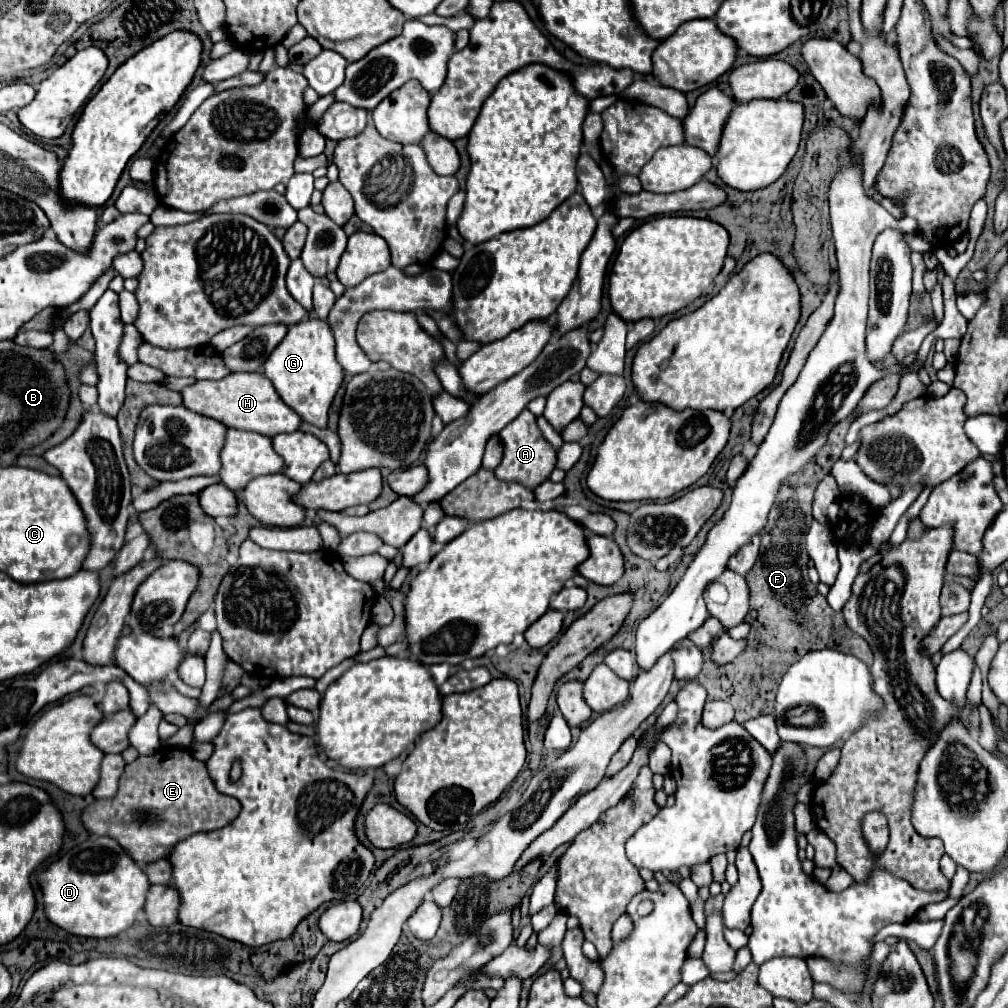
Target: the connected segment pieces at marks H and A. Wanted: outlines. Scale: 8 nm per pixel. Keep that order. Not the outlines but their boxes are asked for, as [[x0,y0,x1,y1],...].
[[181,372,301,436],[495,408,557,488]]

